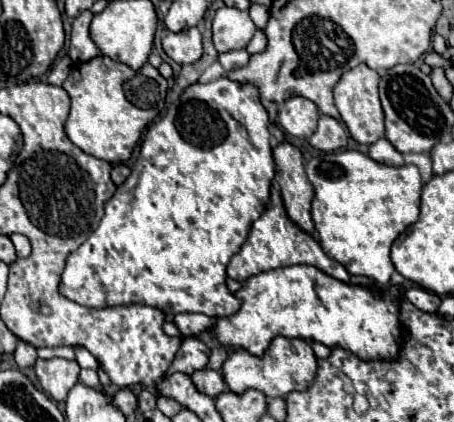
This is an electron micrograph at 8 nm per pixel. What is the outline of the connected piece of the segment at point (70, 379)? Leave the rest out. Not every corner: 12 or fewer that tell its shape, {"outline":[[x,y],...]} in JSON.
{"outline":[[38,359],[34,369],[42,389],[66,399],[78,381],[76,361]]}

